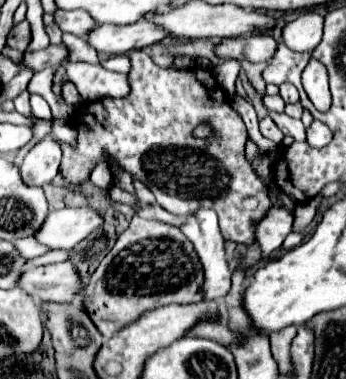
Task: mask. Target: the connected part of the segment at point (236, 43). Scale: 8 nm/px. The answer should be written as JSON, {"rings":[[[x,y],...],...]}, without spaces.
{"rings":[[[251,34],[241,38],[229,38],[223,40],[215,54],[221,58],[235,58],[235,60],[249,60],[249,62],[269,62],[273,54],[277,52],[277,42],[269,34]]]}

